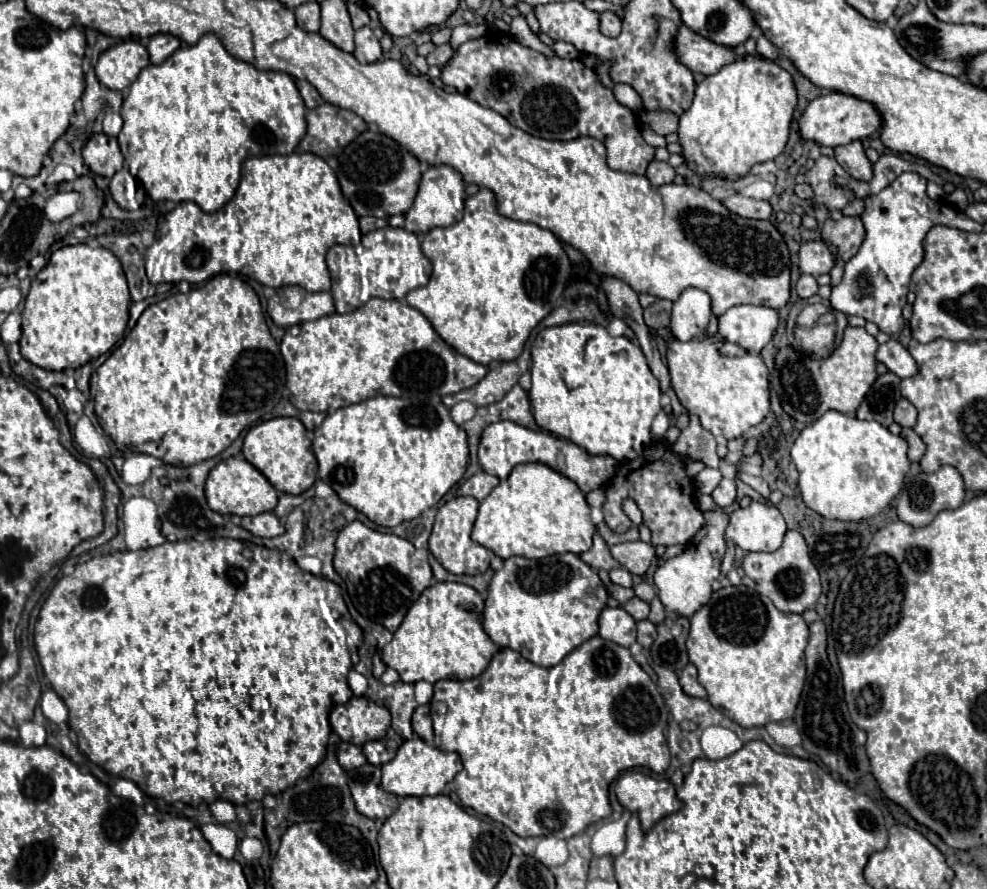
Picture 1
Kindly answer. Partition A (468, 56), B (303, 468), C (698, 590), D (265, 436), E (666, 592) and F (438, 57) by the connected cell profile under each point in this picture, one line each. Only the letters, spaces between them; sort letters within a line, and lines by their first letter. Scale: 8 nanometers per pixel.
A
B D
C E
F

